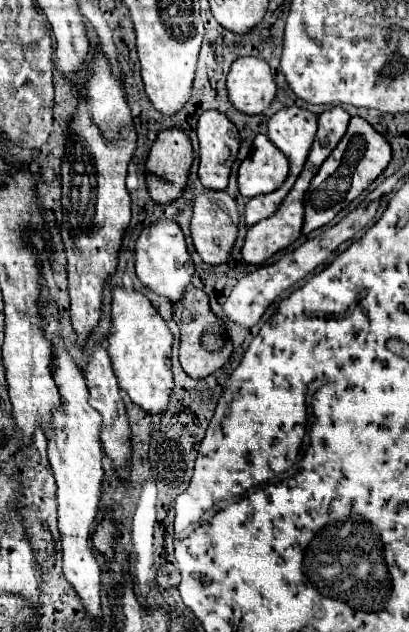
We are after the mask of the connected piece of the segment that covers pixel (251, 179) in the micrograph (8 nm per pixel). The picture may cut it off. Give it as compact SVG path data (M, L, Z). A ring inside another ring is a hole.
M266 135L254 139L250 157L238 171L238 189L244 197L256 197L276 191L288 177L288 159L274 147Z

